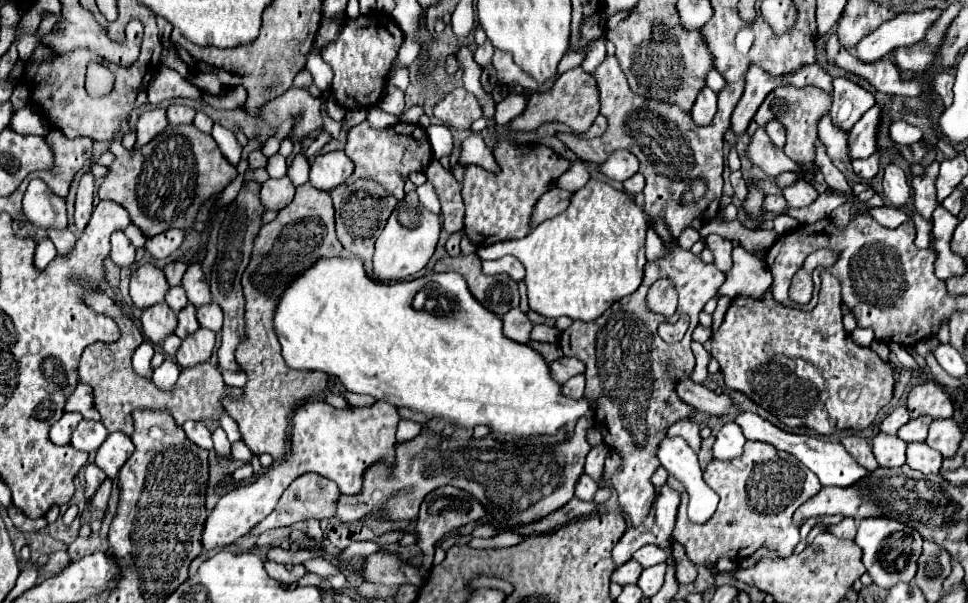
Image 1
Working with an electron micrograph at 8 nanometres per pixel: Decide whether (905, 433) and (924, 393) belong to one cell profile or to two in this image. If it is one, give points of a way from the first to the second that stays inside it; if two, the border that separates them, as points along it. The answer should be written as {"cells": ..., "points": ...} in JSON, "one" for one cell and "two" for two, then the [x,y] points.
{"cells":"two","points":[[910,419],[920,418],[921,416],[930,416],[933,419]]}

